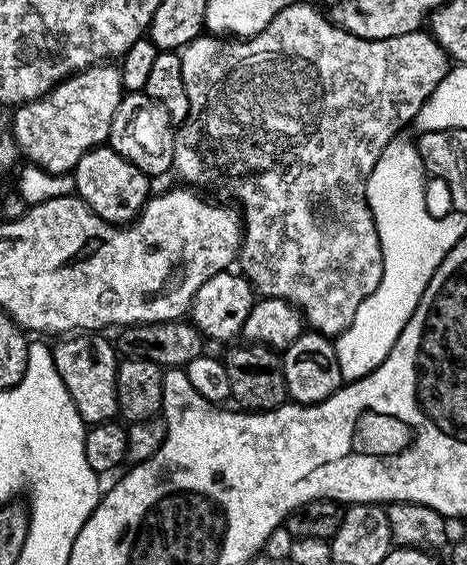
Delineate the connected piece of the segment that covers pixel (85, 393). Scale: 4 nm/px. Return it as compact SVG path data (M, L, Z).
M78 332L73 336L63 337L53 343L54 367L64 380L64 388L76 404L82 421L87 424L113 422L119 417L116 376L120 355L115 343L105 338L102 332Z

